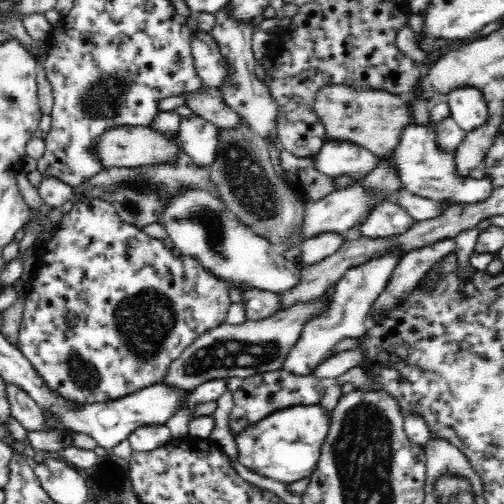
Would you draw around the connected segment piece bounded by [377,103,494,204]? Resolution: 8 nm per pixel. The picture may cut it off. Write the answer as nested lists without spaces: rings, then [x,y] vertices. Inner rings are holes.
[[[448,103],[436,104],[426,125],[408,123],[401,128],[398,144],[383,156],[378,156],[378,165],[387,162],[398,177],[402,189],[430,200],[440,202],[448,199],[454,203],[475,203],[484,200],[494,188],[490,179],[459,178],[455,173],[454,155],[440,152],[435,138],[438,122],[451,116]]]

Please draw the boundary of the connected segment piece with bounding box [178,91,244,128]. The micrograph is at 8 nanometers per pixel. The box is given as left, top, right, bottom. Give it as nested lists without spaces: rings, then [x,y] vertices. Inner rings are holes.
[[[196,91],[192,94],[180,94],[183,105],[190,108],[195,115],[211,122],[216,127],[230,128],[244,123],[237,112],[234,112],[221,98],[212,93]]]

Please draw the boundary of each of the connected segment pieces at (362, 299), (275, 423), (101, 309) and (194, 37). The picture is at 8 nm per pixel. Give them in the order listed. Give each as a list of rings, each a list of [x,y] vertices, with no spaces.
[[[392,252],[392,254],[386,254],[382,258],[376,258],[376,260],[360,264],[360,266],[349,268],[338,280],[337,289],[332,294],[334,302],[328,308],[328,312],[312,318],[304,325],[296,344],[288,351],[282,368],[296,376],[314,375],[314,368],[334,354],[332,352],[334,346],[343,338],[364,336],[366,331],[365,318],[370,304],[382,292],[386,281],[392,274],[392,269],[402,256],[403,252],[402,254]]]
[[[316,403],[276,409],[253,422],[252,426],[232,431],[237,461],[253,473],[282,483],[293,484],[304,477],[310,477],[322,454],[328,423],[329,415]]]
[[[84,198],[71,203],[71,209],[63,213],[63,217],[55,227],[56,232],[52,240],[41,247],[34,249],[37,253],[38,266],[34,276],[27,283],[26,310],[18,329],[18,340],[16,348],[31,362],[36,374],[43,379],[45,386],[50,391],[55,391],[60,398],[66,398],[71,406],[84,406],[85,403],[115,401],[136,390],[162,383],[164,376],[168,374],[170,364],[182,354],[200,334],[222,326],[226,322],[228,308],[230,308],[230,297],[228,289],[230,282],[222,277],[216,277],[212,269],[204,267],[196,257],[179,256],[172,253],[160,239],[150,238],[142,229],[138,229],[124,222],[114,210],[110,202],[104,202],[100,198]]]
[[[198,29],[191,34],[191,55],[204,87],[220,88],[227,72],[222,55],[209,32]]]

